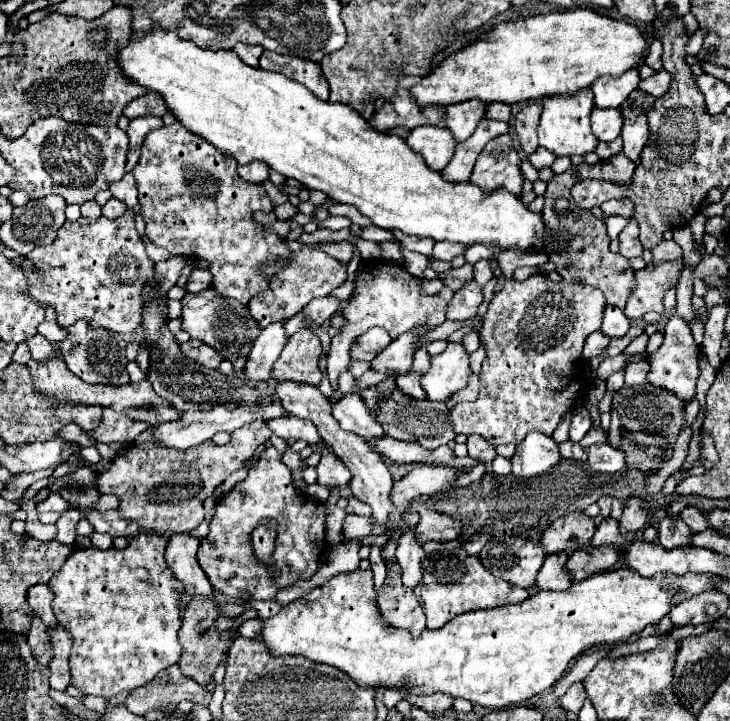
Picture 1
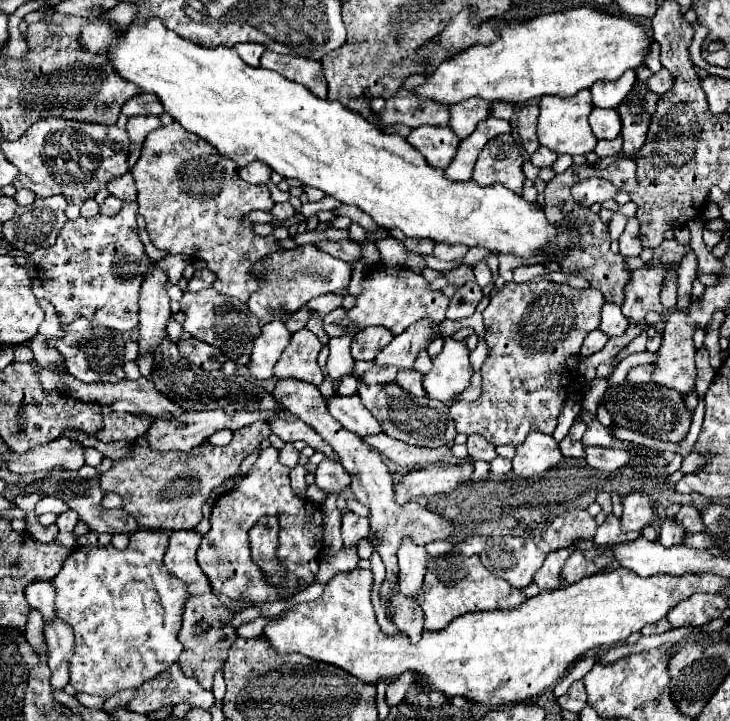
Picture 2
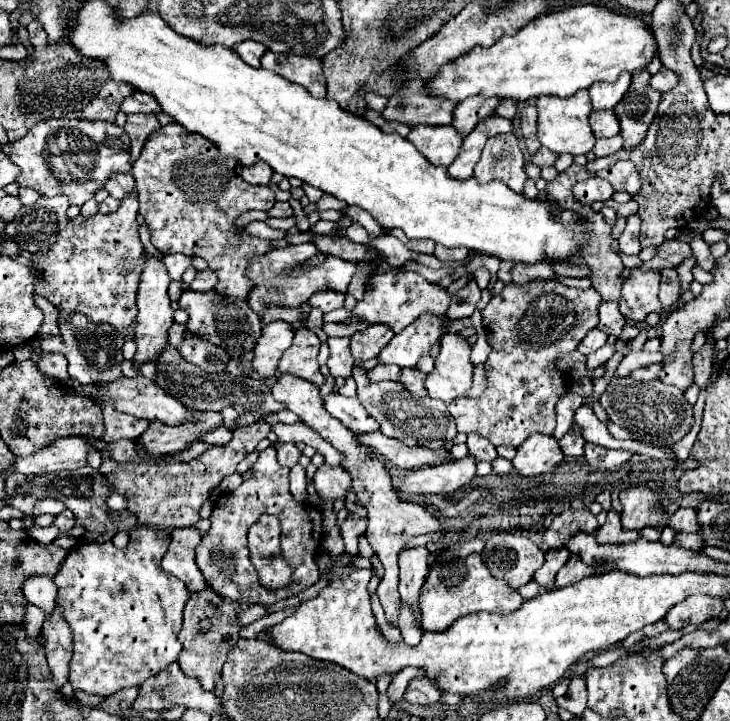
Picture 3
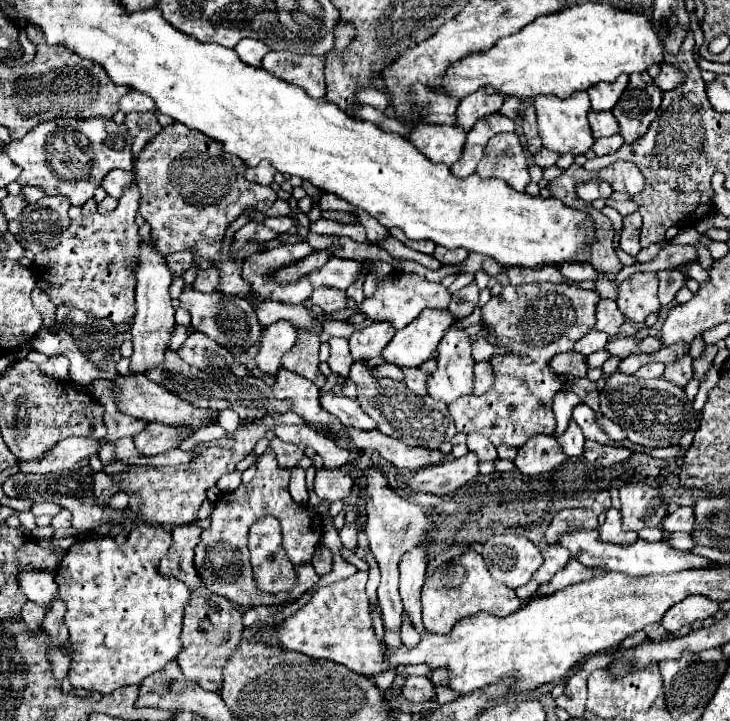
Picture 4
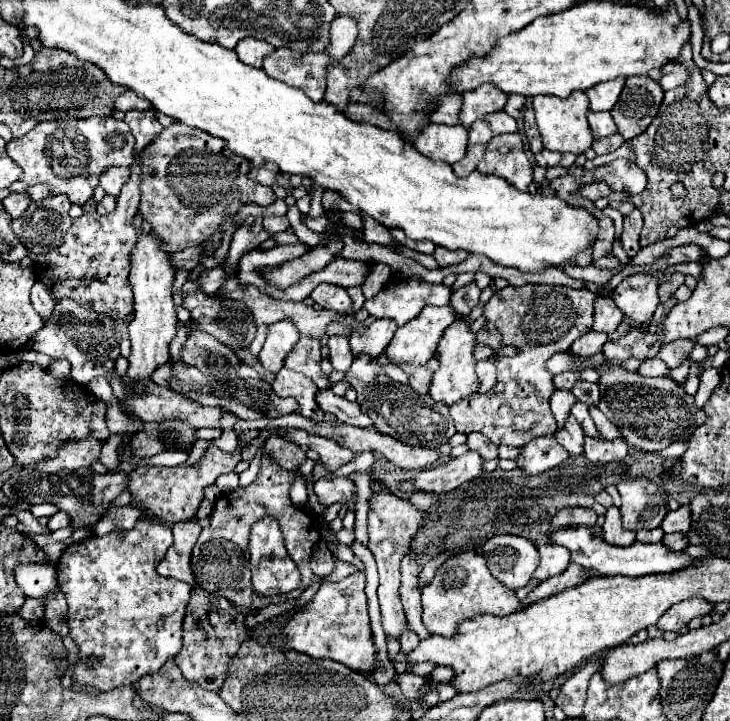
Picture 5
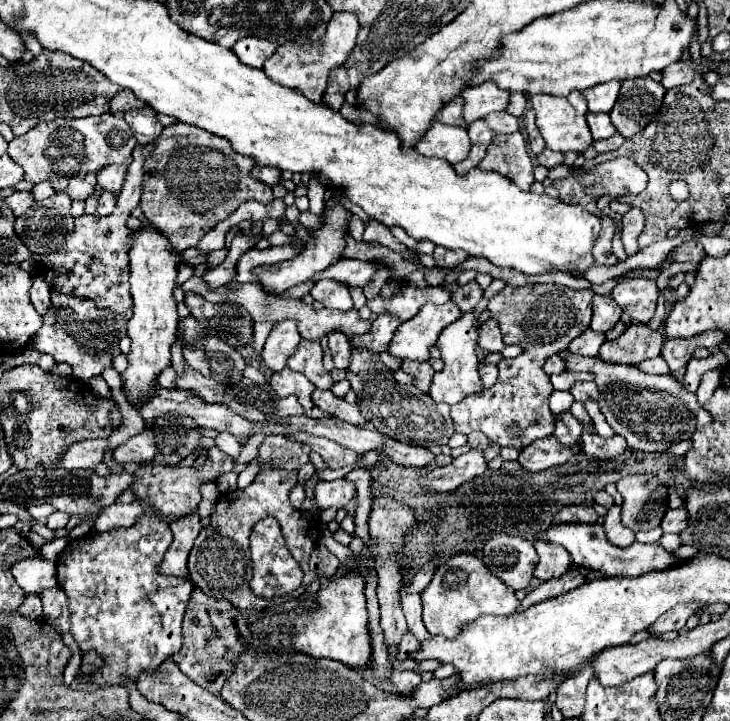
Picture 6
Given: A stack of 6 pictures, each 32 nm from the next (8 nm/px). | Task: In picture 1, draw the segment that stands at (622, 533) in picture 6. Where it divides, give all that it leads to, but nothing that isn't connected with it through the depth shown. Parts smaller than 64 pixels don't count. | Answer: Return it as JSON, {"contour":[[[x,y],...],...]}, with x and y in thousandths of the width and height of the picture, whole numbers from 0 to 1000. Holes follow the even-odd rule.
{"contour":[[[830,718],[819,732],[816,741],[811,743],[808,755],[822,757],[822,755],[863,755],[868,749],[868,741],[849,741],[847,724],[838,718]],[[822,749],[822,752],[819,752]],[[827,749],[827,752],[825,752]]]}

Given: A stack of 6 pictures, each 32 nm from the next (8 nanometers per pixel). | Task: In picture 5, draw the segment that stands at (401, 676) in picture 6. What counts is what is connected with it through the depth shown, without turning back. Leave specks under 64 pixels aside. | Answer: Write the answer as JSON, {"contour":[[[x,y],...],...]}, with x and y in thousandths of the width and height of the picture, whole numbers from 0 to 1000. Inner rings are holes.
{"contour":[[[542,935],[542,949],[551,958],[556,960],[556,969],[562,972],[571,972],[577,965],[577,951],[586,949],[584,940],[567,938],[567,935]]]}

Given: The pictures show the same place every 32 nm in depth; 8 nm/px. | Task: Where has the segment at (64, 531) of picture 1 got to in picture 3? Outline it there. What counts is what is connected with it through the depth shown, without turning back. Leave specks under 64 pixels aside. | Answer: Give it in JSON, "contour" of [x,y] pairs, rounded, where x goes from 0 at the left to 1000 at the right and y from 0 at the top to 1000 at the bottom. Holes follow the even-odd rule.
{"contour":[[[88,707],[85,713],[79,713],[79,716],[77,716],[77,724],[74,724],[74,727],[79,730],[79,735],[93,738],[93,735],[99,735],[99,732],[101,732],[101,713],[99,713],[96,707]]]}

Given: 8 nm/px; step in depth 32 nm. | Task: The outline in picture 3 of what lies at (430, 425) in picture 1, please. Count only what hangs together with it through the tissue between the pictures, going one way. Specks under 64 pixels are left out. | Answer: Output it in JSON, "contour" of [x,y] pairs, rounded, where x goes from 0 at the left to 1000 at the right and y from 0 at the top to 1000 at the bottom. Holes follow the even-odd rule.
{"contour":[[[485,510],[485,527],[490,533],[493,558],[507,571],[507,577],[515,580],[523,602],[529,602],[534,607],[545,607],[559,619],[584,619],[584,621],[605,621],[611,613],[616,613],[627,602],[625,588],[622,588],[608,558],[595,555],[589,549],[586,549],[586,555],[567,552],[545,530],[510,533],[501,524],[501,516],[493,510]]]}

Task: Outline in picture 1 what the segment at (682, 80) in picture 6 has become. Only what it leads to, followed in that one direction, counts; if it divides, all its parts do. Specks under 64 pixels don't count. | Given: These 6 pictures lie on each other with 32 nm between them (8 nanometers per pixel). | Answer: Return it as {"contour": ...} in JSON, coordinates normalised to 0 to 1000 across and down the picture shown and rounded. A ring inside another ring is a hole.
{"contour":[[[904,97],[896,105],[877,114],[877,125],[893,130],[896,136],[904,136],[915,125],[915,119],[918,119],[918,105],[912,97]]]}

